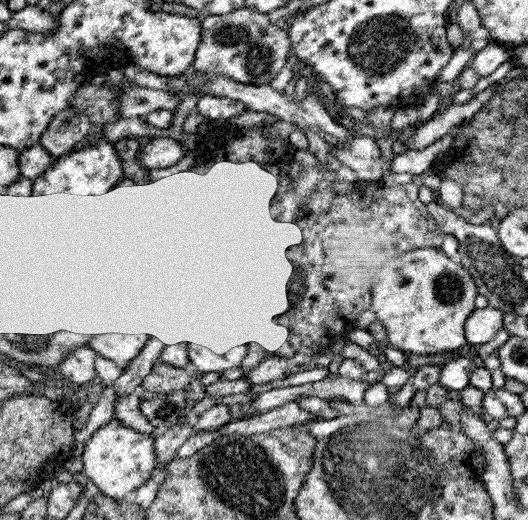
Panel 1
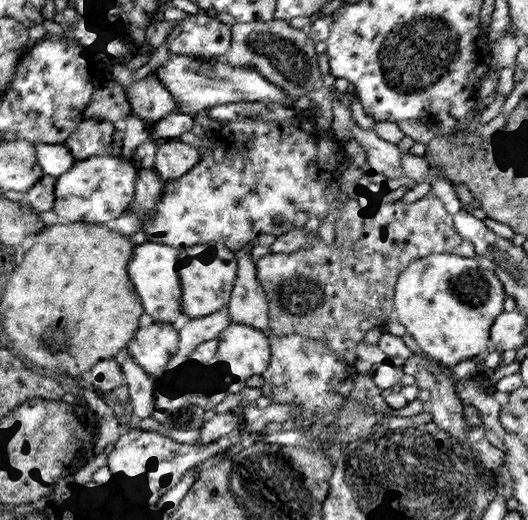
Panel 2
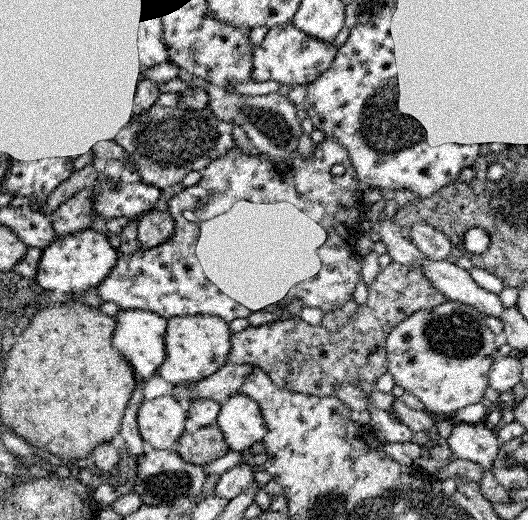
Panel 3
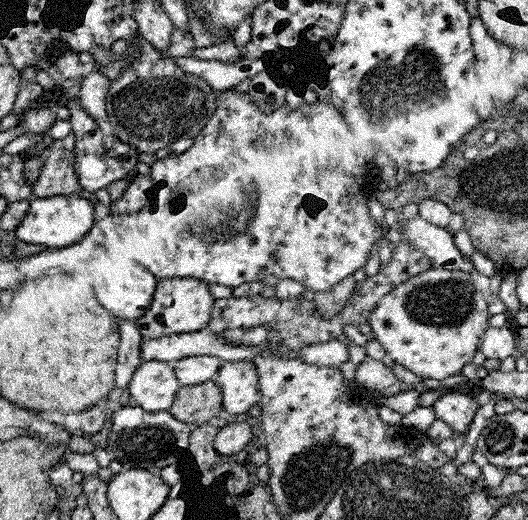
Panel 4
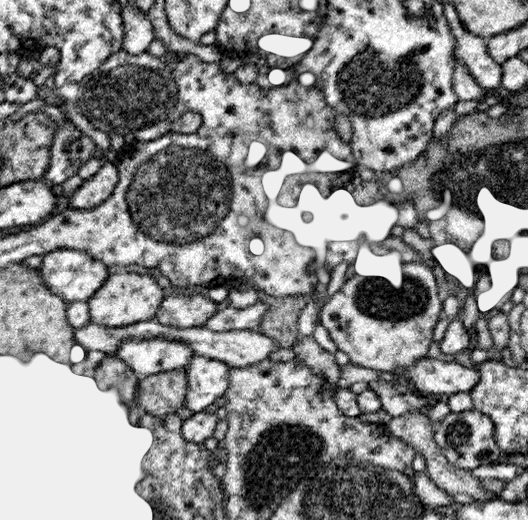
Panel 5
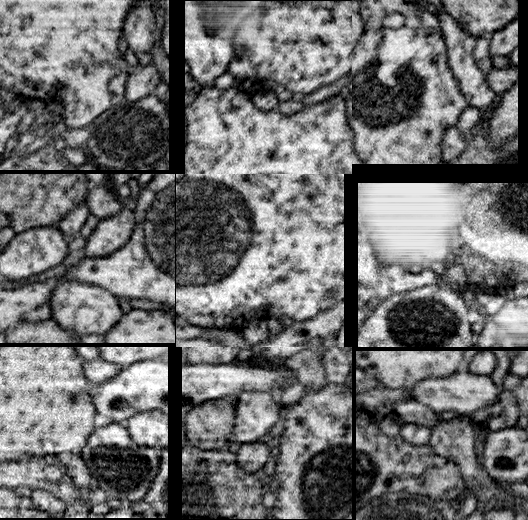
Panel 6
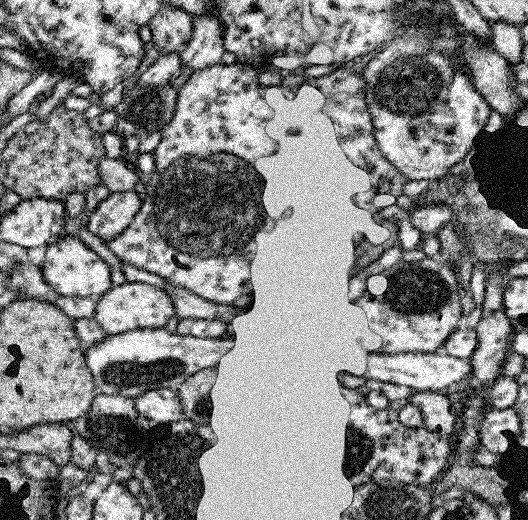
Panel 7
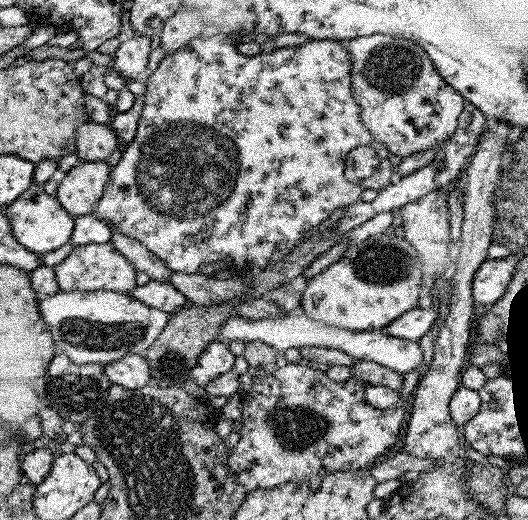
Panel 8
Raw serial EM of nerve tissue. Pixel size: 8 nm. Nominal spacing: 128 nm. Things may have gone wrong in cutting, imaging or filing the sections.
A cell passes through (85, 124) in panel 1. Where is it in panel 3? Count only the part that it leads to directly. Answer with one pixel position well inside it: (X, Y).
(76, 214)

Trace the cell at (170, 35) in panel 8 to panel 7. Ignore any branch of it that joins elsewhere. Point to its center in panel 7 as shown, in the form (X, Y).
(205, 49)

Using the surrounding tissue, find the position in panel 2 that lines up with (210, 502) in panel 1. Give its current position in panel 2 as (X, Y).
(239, 507)

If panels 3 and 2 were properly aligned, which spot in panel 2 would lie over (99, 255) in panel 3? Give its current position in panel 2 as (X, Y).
(107, 182)

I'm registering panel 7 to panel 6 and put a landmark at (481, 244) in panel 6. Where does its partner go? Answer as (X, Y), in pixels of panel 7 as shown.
(483, 223)

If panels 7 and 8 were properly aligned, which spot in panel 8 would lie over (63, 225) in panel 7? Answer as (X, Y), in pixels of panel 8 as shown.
(39, 183)

